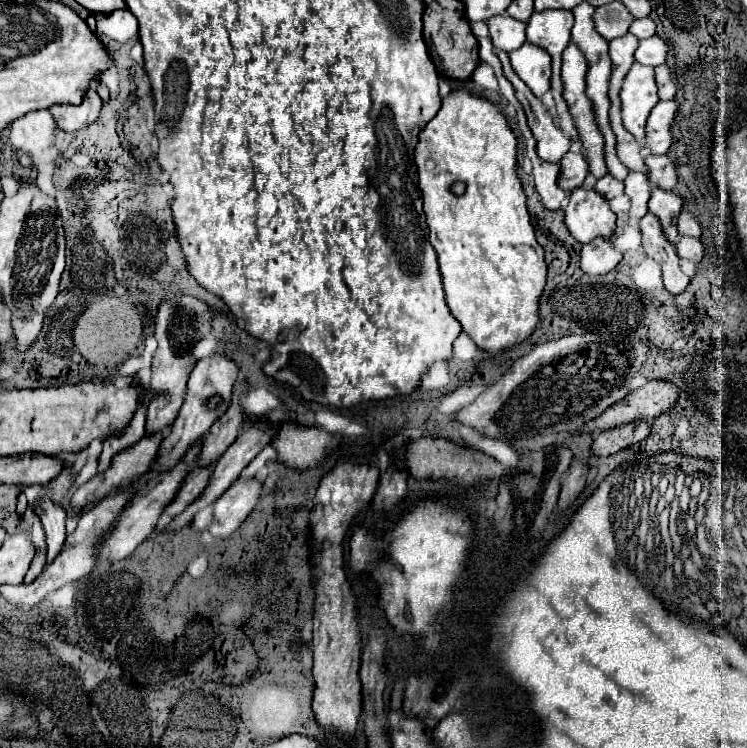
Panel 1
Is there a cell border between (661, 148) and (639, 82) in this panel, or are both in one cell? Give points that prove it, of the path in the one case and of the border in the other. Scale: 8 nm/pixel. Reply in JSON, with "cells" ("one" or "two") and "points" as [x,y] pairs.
{"cells":"two","points":[[645,142],[644,127],[646,126],[648,115],[660,101]]}

